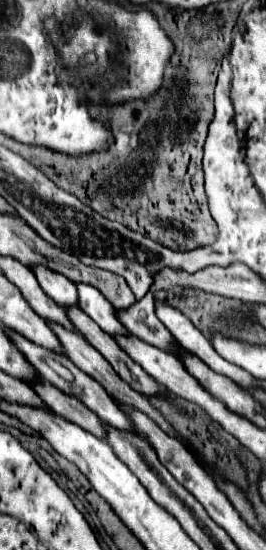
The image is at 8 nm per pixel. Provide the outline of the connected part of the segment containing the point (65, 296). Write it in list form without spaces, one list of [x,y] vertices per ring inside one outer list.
[[[37,269],[35,277],[41,289],[45,291],[45,295],[51,297],[59,307],[67,309],[77,305],[79,297],[77,297],[77,287],[73,285],[73,281],[61,277],[59,273],[49,273],[49,269]]]

